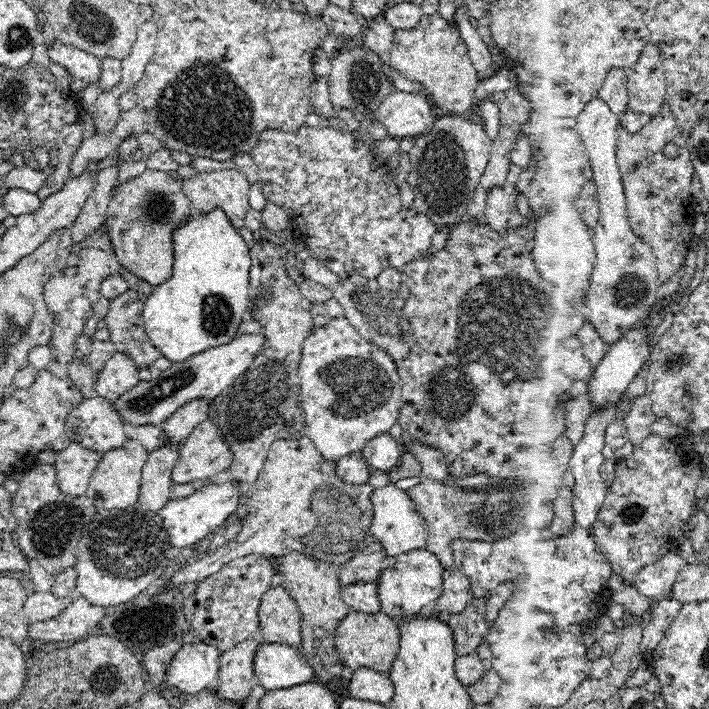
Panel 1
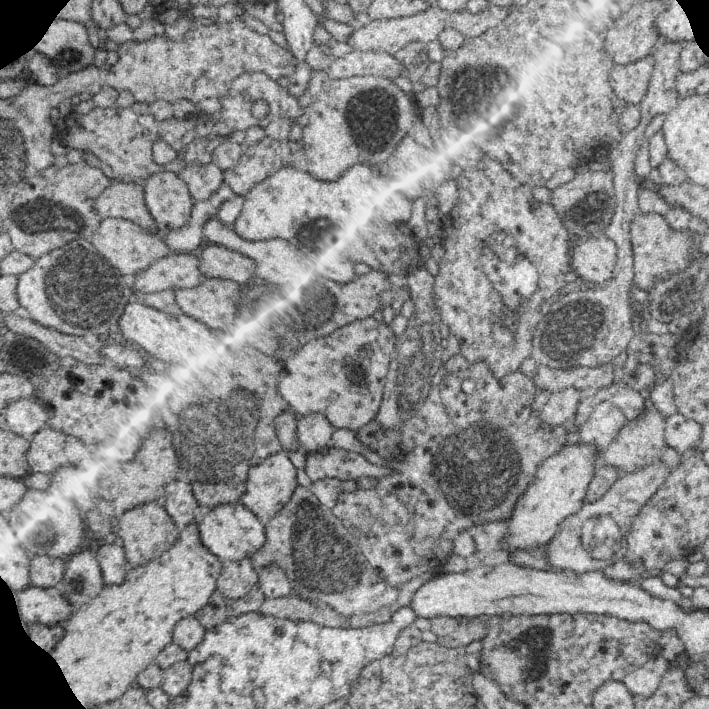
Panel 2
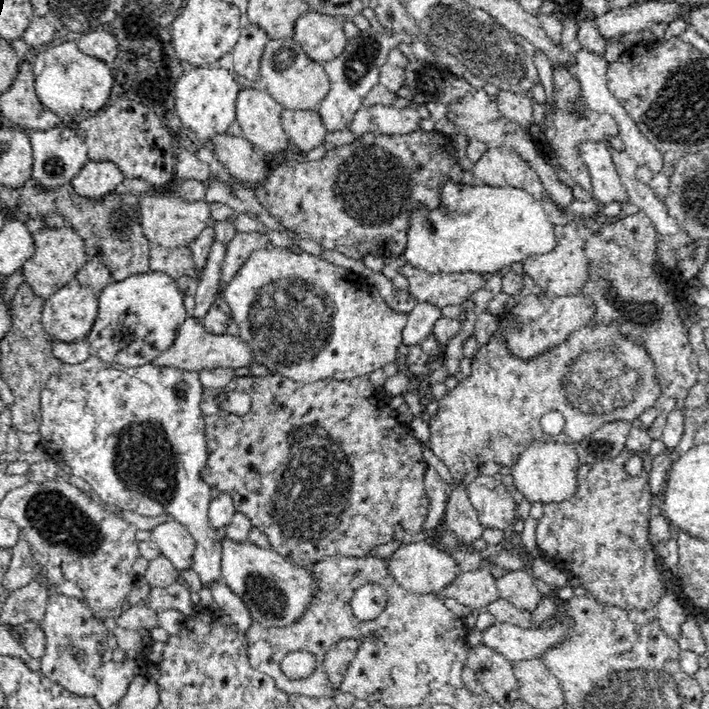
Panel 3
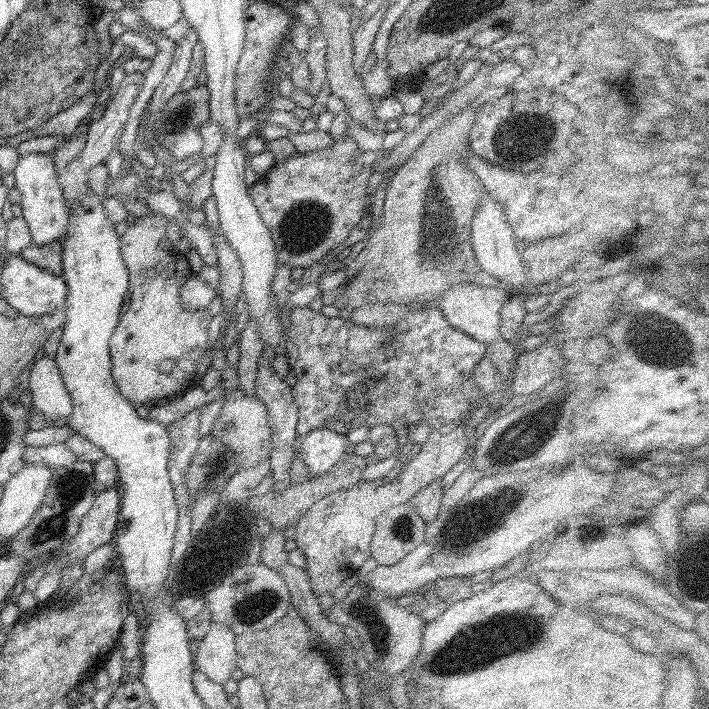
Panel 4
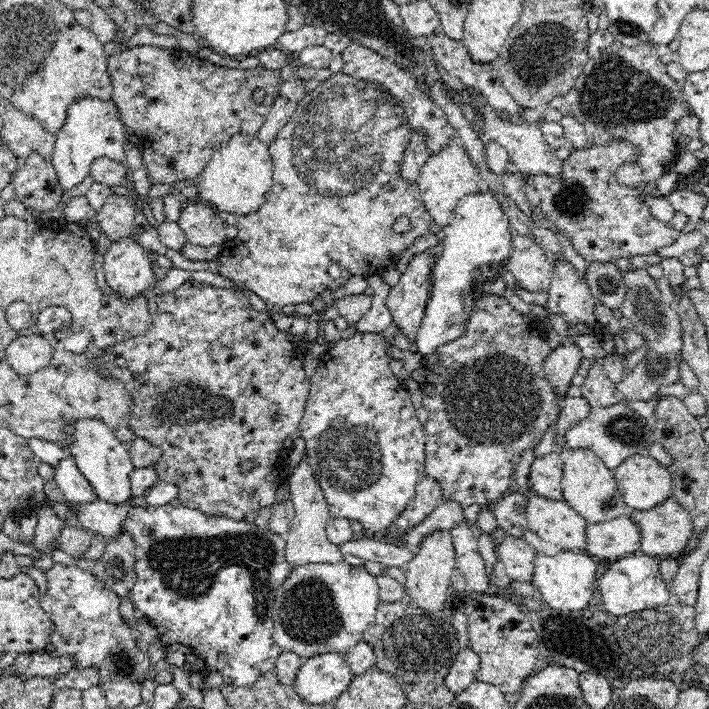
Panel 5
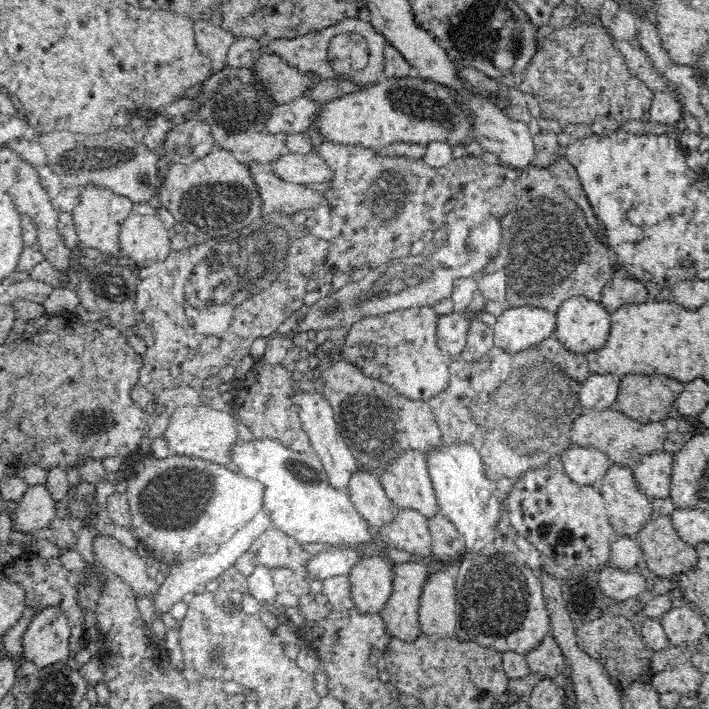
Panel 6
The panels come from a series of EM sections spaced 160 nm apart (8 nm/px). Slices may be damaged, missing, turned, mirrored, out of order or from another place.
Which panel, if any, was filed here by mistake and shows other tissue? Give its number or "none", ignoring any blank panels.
4

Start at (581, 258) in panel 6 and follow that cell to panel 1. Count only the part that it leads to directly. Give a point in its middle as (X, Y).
(452, 513)

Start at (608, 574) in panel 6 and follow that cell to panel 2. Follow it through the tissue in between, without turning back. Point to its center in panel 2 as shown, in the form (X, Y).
(5, 389)

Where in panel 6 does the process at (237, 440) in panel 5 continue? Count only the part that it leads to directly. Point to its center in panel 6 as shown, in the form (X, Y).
(378, 205)

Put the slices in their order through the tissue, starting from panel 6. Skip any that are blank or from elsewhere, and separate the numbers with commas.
6, 2, 1, 3, 5

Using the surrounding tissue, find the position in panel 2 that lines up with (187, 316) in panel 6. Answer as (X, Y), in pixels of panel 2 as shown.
(511, 245)

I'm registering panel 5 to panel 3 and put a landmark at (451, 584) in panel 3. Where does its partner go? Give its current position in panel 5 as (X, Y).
(110, 254)

